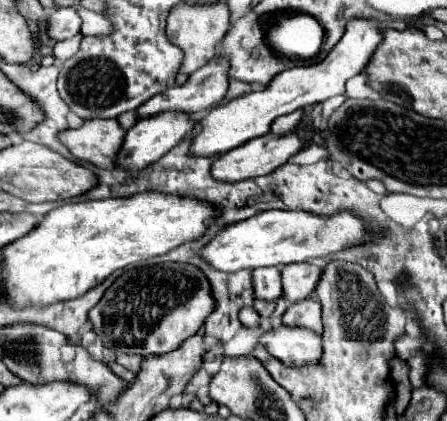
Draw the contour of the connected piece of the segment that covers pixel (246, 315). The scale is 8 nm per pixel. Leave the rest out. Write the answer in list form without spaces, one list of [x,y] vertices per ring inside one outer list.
[[[250,306],[242,308],[242,310],[238,312],[238,318],[240,318],[240,322],[242,322],[244,326],[258,326],[258,322],[260,322],[258,312],[254,312],[254,308],[250,308]]]

